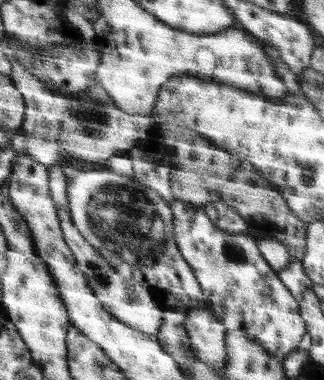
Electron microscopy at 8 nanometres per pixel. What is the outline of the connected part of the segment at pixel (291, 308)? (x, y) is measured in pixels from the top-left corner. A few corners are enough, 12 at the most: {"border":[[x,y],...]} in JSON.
{"border":[[142,143],[136,181],[170,204],[211,311],[283,362],[307,332],[257,239],[176,199]]}

